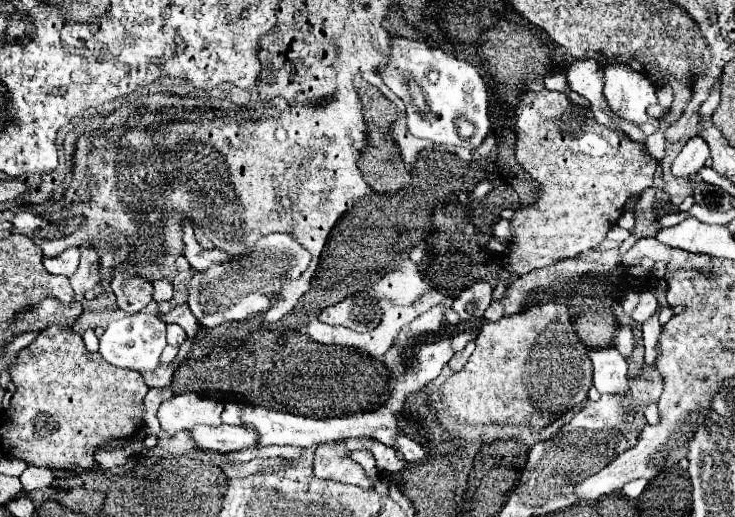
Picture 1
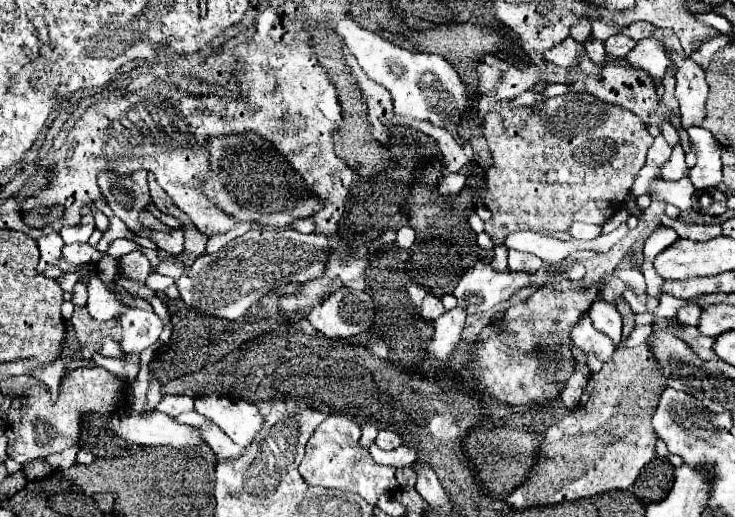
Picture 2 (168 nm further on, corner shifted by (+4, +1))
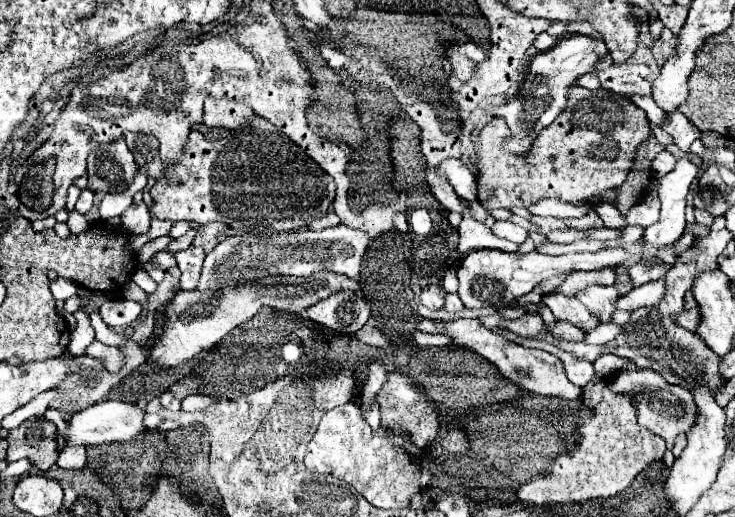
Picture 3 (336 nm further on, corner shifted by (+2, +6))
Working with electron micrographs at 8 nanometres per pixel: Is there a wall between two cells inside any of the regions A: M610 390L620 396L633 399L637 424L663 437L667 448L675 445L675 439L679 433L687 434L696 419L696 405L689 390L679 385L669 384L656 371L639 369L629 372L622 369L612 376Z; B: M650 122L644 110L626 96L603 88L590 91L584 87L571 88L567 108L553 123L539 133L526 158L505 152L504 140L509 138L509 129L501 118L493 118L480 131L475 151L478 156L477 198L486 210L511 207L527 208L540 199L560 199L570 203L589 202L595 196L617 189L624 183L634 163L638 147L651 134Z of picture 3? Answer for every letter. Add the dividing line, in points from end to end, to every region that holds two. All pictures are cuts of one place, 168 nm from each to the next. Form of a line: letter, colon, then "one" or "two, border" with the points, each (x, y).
A: one
B: one

